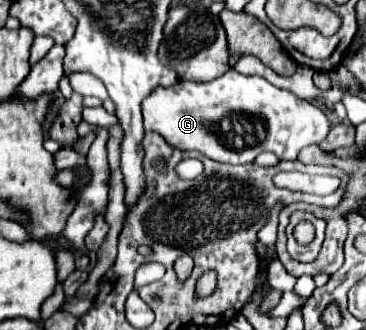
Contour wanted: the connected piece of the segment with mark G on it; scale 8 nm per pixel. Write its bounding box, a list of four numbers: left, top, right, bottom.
[143,70,331,164]

